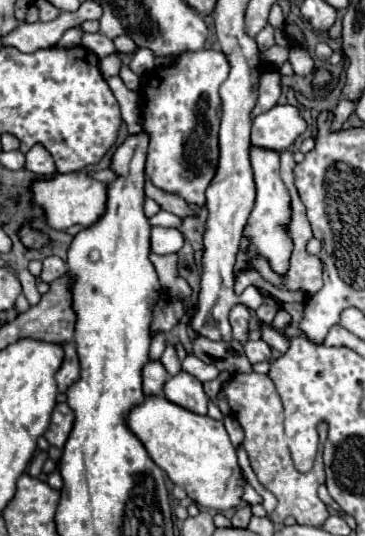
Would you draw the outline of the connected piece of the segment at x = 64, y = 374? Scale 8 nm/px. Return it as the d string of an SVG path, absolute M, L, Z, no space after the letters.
M64 343L62 347L66 351L66 357L64 357L64 363L62 363L60 371L58 371L58 389L64 393L72 383L78 381L80 365L78 365L78 355L76 355L76 345Z

